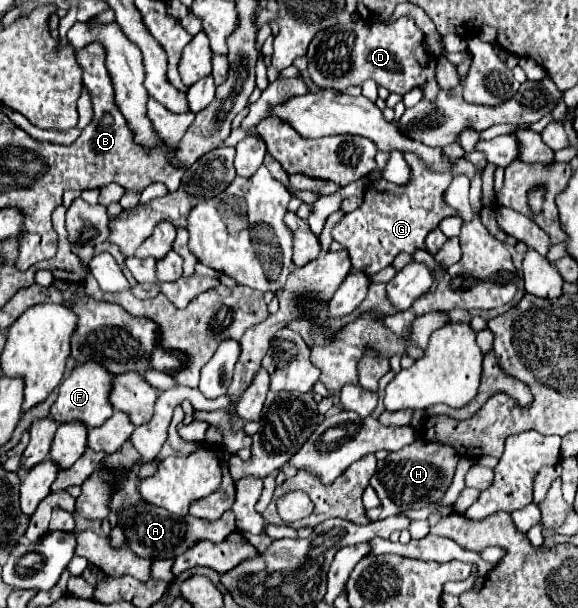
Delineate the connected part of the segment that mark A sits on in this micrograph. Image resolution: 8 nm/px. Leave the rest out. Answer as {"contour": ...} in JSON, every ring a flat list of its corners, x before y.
{"contour":[[139,466,131,472,131,476,127,476,125,486,121,486,111,498,111,510,119,514,119,520,123,520,127,542,131,544,131,550,135,554,139,554,143,558,151,558,151,560,177,558,179,554,183,554,187,548,191,548,199,540,221,542,229,534,241,532,235,524,233,510,227,510,219,520,209,522,209,520,193,518,189,514,183,516,183,518,177,518,175,514,171,514,163,508,157,508,157,506,151,506,151,504,143,502,141,498,137,498,137,472,139,472]]}

